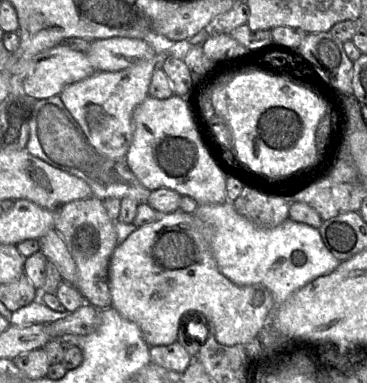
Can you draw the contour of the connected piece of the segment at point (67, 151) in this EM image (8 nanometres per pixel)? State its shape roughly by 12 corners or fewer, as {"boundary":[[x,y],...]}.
{"boundary":[[58,95],[36,101],[25,149],[102,200],[151,191],[98,153]]}

